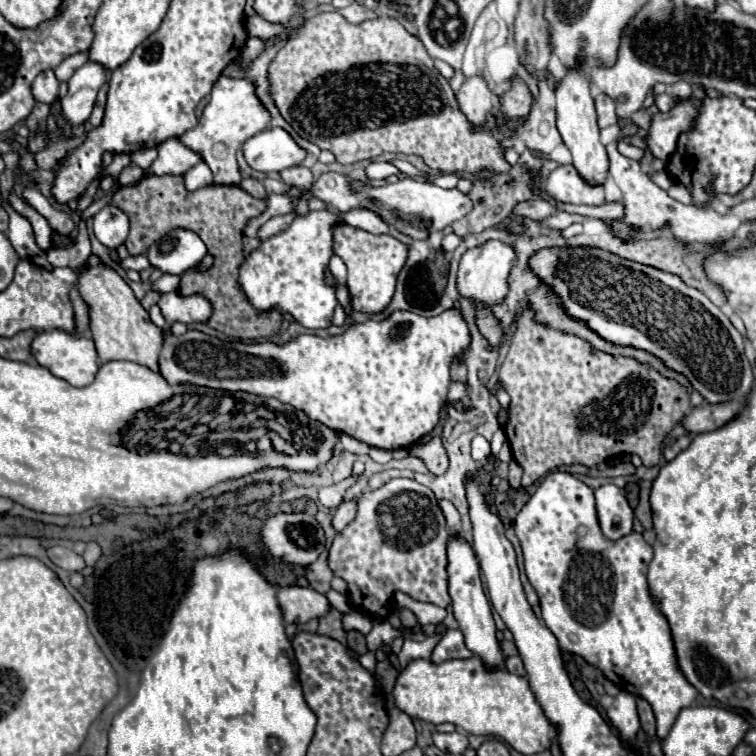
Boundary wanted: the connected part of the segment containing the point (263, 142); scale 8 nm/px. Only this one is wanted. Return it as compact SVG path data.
M264 129L244 143L246 163L262 173L284 171L298 165L306 151L300 149L284 129Z

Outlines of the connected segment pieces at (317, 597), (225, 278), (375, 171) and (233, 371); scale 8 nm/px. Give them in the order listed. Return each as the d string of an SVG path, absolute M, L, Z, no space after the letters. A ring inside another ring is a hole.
M282 587L278 589L278 601L284 611L284 621L296 625L308 623L314 617L322 617L330 609L328 599L312 587Z
M146 175L142 181L138 181L136 185L132 187L120 187L114 195L112 195L112 201L110 201L114 207L122 209L128 219L130 219L130 233L128 233L128 253L130 255L140 255L140 253L146 253L146 245L152 245L152 241L158 241L160 237L164 237L168 231L172 229L190 229L194 231L208 247L208 253L214 257L214 263L210 269L204 269L200 271L198 267L192 267L188 269L188 275L182 275L180 277L180 287L178 287L178 293L188 297L188 295L202 295L210 301L212 305L212 315L210 319L206 321L208 327L216 329L216 331L222 331L224 335L228 335L230 339L258 339L258 337L274 337L280 329L278 329L278 321L282 325L282 315L276 311L276 309L268 309L268 311L258 311L254 309L240 283L236 283L238 279L238 269L244 261L244 249L242 249L242 235L244 235L244 227L248 225L248 221L252 217L258 217L266 211L266 199L254 199L252 195L248 195L242 187L238 185L208 185L208 187L202 187L202 189L196 189L196 191L188 191L184 187L184 179L180 175L162 175L162 177L156 177L156 175Z
M374 161L374 163L370 163L366 167L366 177L368 179L376 179L376 181L380 181L380 179L384 179L388 175L398 175L398 173L400 171L396 167L392 167L390 163L378 163L378 161Z
M456 309L444 311L438 317L426 319L426 317L418 317L416 313L404 313L404 311L394 311L388 319L384 321L366 321L366 323L358 323L358 325L350 325L342 335L336 337L316 337L316 335L300 335L298 339L286 343L286 345L274 345L274 343L258 343L258 345L250 345L250 343L230 343L230 341L220 341L216 337L204 335L200 331L186 331L180 337L170 335L164 345L162 345L162 353L160 353L160 373L162 377L170 383L170 385L180 385L180 383L190 383L190 385L198 385L198 387L210 387L210 389L222 389L222 391L246 391L252 395L260 395L260 397L274 397L286 405L292 405L296 411L304 411L306 417L310 421L318 421L330 429L348 433L372 447L380 447L380 449L400 449L400 447L408 447L412 443L416 443L420 437L428 435L436 423L438 423L438 413L440 407L446 403L446 393L448 393L448 383L450 383L450 365L454 361L454 357L460 357L460 353L470 345L470 333L468 327L462 319L462 315Z

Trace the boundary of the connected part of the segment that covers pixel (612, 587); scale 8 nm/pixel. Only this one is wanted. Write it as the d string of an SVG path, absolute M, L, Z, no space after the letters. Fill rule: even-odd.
M562 471L546 475L536 493L518 513L514 531L522 545L526 577L540 599L542 619L558 639L560 649L584 657L622 691L646 699L656 715L656 737L660 741L666 739L678 713L694 703L698 691L680 671L670 625L660 607L652 601L646 581L652 547L644 541L642 533L632 531L618 541L606 539L598 523L592 489L584 481Z

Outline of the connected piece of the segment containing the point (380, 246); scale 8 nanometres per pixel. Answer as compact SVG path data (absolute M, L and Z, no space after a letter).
M348 223L334 225L334 255L338 255L348 267L348 289L354 311L382 313L392 301L396 277L406 263L408 245L392 235L372 235L368 231L350 227Z

